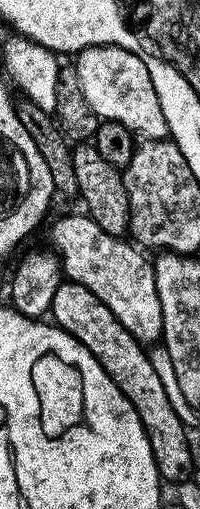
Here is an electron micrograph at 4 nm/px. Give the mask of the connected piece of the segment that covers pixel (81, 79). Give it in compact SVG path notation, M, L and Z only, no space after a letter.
M102 45L87 47L75 59L78 85L82 85L82 94L86 101L90 101L90 109L94 109L101 120L118 121L144 139L164 141L169 138L168 122L162 113L152 74L138 53L130 53L130 49L115 45Z

